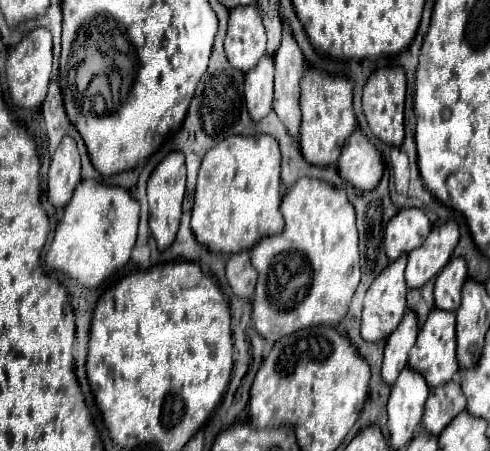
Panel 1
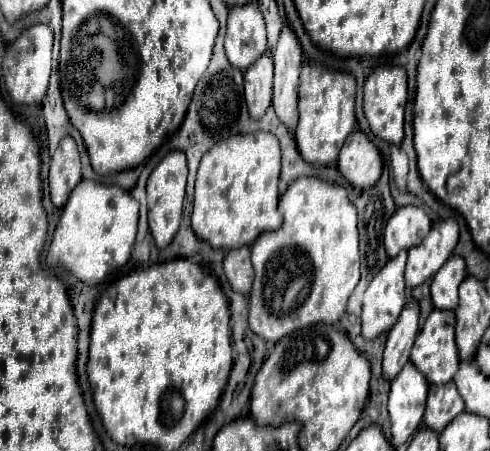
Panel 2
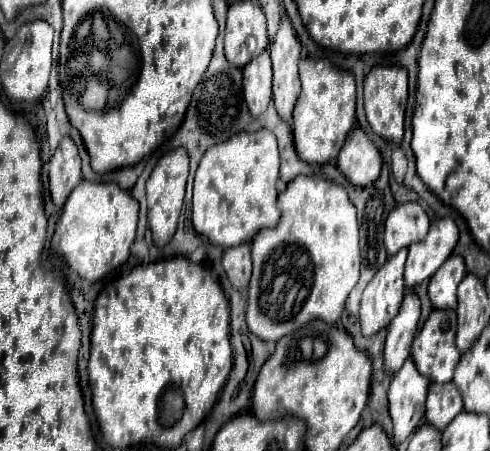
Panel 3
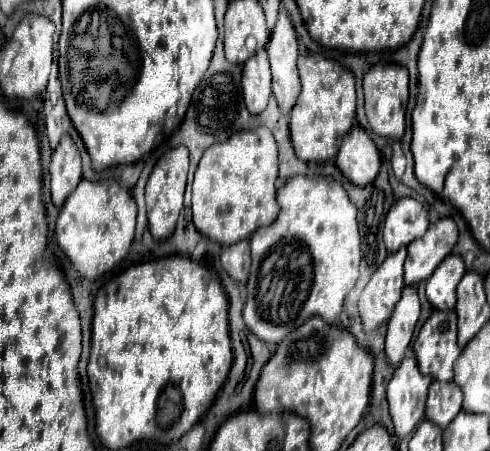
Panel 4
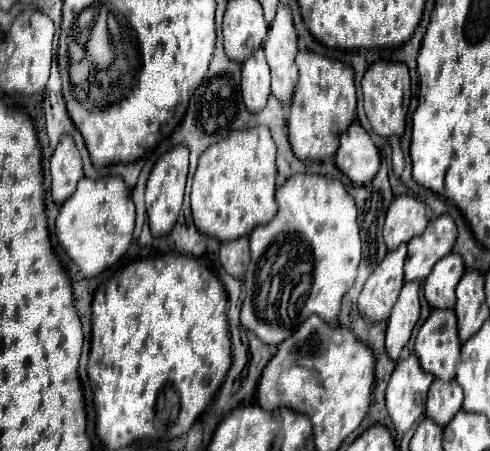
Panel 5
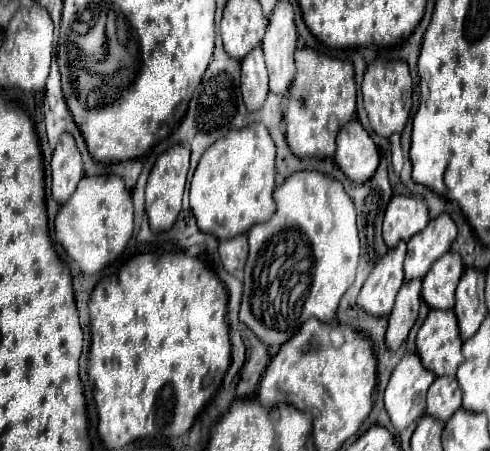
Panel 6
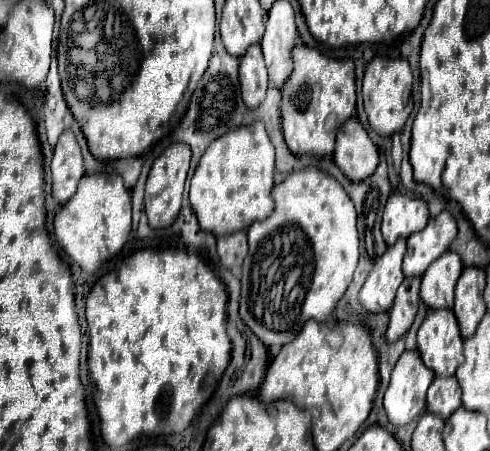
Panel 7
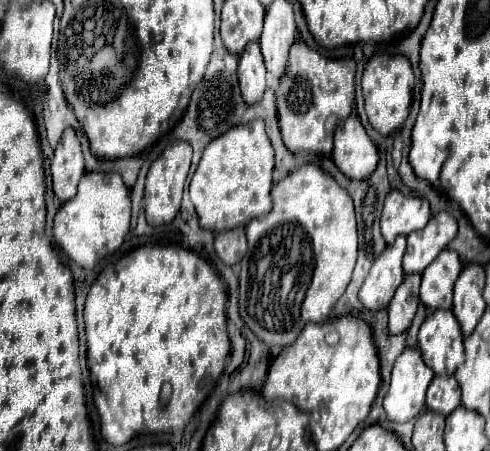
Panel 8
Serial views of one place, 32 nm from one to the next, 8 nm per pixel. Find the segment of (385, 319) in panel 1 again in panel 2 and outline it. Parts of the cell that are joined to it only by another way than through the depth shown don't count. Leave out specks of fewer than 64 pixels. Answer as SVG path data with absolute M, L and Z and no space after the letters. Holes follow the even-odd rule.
M406 250L390 258L366 288L360 316L362 336L366 340L376 338L382 332L388 332L396 322L396 318L400 316L398 312L406 304L404 264L406 264Z

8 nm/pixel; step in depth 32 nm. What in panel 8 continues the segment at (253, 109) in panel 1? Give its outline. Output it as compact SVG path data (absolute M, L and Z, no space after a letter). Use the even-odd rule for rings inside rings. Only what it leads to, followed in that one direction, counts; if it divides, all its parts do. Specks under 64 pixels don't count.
M250 42L238 58L238 82L246 104L256 104L266 90L266 66L258 42Z

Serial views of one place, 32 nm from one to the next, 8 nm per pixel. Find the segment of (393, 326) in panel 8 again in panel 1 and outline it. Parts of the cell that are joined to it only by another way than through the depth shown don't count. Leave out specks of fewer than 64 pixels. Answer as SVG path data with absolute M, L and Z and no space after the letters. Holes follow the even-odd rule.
M410 308L404 312L402 322L386 340L384 364L382 364L382 378L386 384L392 386L400 370L408 364L408 352L416 340L416 334L418 334L418 320L416 320L416 312Z

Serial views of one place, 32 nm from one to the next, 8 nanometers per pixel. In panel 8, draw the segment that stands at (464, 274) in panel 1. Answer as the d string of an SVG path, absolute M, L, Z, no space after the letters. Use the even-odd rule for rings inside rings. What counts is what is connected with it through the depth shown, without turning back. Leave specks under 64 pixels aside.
M444 250L436 260L422 272L420 300L432 308L452 306L452 288L462 270L462 262L454 250Z

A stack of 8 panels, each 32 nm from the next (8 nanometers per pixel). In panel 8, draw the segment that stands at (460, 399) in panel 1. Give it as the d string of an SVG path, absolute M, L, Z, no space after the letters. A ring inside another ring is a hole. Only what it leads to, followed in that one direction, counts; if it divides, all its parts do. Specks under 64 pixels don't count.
M434 376L426 392L426 408L448 416L460 404L460 386L454 376Z

